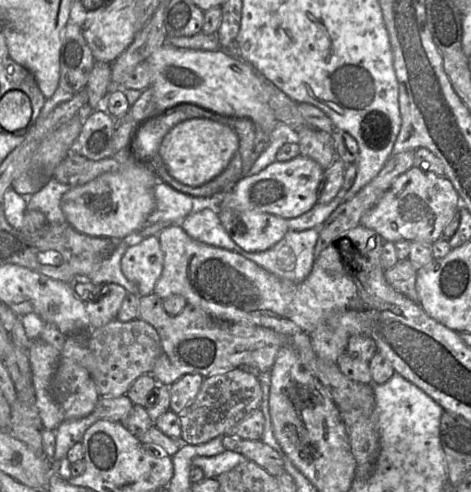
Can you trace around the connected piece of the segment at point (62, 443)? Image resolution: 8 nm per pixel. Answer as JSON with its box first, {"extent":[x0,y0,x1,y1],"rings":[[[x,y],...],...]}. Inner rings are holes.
{"extent":[52,413,98,461],"rings":[[[93,413],[79,419],[64,420],[55,430],[55,452],[52,461],[65,458],[68,450],[81,442],[87,428],[97,420],[98,417]]]}

